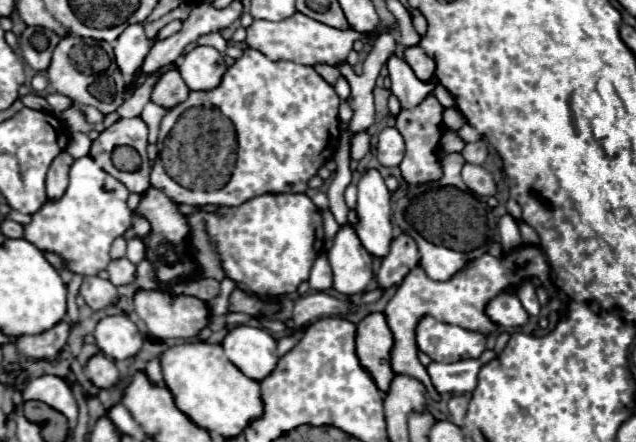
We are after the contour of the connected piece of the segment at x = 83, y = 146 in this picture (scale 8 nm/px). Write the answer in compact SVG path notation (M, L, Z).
M74 134L74 138L68 142L66 146L66 152L72 156L72 158L82 158L82 156L88 156L90 154L90 144L92 140L86 136L86 134Z

